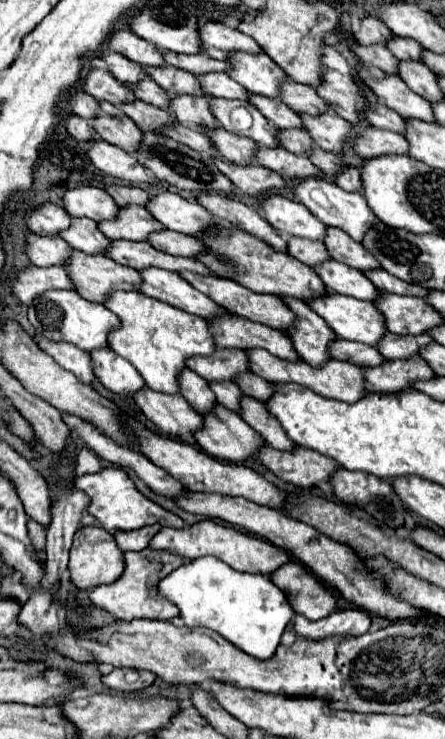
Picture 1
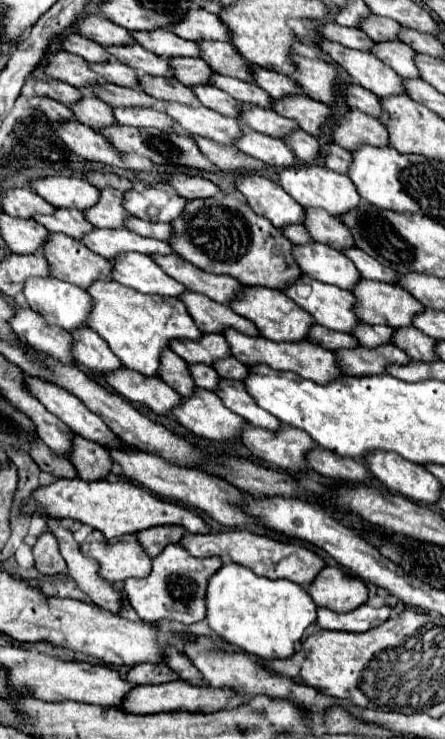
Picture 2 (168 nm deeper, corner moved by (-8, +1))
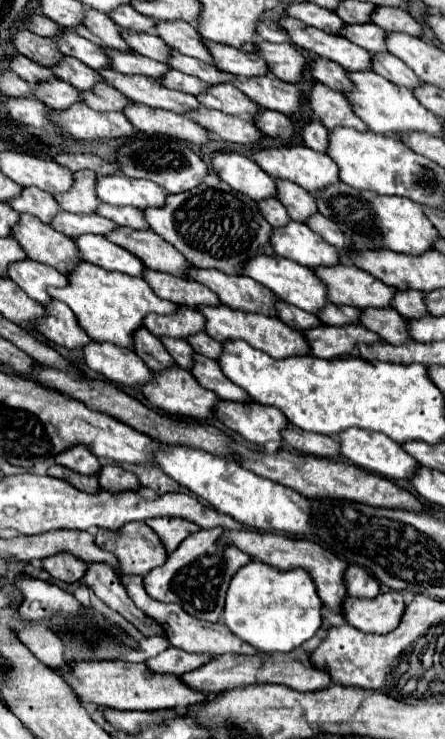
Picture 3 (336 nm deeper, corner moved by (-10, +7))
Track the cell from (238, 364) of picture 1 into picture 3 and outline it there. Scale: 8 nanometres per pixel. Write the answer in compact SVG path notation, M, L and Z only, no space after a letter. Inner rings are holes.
M178 305L178 309L170 315L150 313L144 317L142 323L156 337L168 335L176 339L186 339L192 333L204 331L204 317L196 309L190 309L184 305Z

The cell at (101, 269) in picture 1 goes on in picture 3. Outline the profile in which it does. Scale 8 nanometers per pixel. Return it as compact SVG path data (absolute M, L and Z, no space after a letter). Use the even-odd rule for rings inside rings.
M20 213L20 221L12 227L12 237L24 249L26 257L48 263L62 275L72 271L76 263L80 263L76 245L70 237L56 233L50 225L36 221L36 217L28 217L28 213Z

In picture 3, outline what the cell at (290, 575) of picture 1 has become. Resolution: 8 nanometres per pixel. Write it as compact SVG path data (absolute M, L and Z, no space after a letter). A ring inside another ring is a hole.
M358 565L348 567L346 585L348 585L348 597L372 599L380 593L380 583L376 581L376 577L372 577L366 569L362 569Z

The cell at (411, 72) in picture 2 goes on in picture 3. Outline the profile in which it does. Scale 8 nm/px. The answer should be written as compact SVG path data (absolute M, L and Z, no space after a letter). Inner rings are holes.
M346 23L344 29L338 31L340 37L346 37L348 41L364 47L370 53L380 53L384 49L384 37L386 31L372 23Z

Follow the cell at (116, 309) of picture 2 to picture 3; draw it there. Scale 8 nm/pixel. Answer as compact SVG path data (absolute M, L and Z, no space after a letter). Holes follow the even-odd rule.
M86 261L78 263L68 275L68 285L62 289L50 287L48 295L52 299L64 301L78 325L94 339L94 341L110 341L118 347L132 347L132 333L134 329L142 327L142 319L148 313L158 313L158 315L168 315L176 311L176 303L160 299L144 279L132 277L126 273L116 273L116 271L106 271L100 269L98 265L88 265Z

